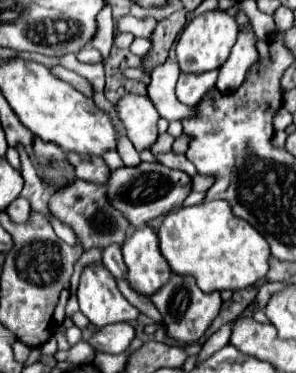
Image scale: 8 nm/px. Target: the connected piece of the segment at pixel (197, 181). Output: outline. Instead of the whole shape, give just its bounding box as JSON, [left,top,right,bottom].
[192,174,214,192]

